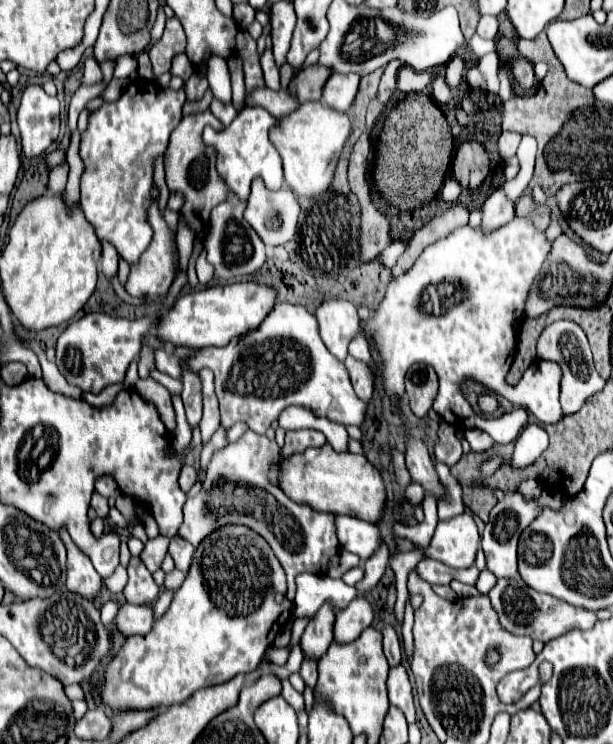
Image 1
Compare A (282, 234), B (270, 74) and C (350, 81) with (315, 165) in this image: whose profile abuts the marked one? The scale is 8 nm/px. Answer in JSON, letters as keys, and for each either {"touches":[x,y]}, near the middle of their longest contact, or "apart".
{"A":{"touches":[291,189]},"B":"apart","C":{"touches":[332,108]}}

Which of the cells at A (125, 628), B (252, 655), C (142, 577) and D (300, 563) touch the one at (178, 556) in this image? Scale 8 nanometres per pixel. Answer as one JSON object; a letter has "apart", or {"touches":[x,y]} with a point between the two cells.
{"A":"apart","B":{"touches":[192,560]},"C":"apart","D":{"touches":[186,540]}}

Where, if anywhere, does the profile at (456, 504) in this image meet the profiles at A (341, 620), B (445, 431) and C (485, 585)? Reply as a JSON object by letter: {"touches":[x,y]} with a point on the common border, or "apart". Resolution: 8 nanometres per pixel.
{"A":"apart","B":{"touches":[443,462]},"C":"apart"}

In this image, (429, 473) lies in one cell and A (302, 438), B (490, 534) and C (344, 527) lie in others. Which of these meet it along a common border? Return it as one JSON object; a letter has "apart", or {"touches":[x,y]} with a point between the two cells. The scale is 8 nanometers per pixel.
{"A":"apart","B":"apart","C":"apart"}

